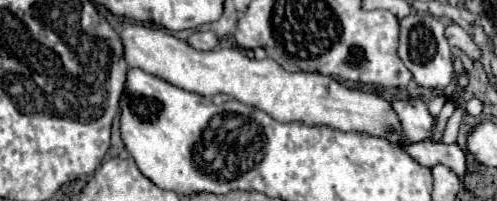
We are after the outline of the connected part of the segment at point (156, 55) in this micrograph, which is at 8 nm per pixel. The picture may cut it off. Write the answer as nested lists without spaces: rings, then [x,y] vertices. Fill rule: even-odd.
[[[119,24],[115,26],[119,38],[123,42],[125,62],[131,68],[139,68],[147,74],[153,74],[177,88],[201,94],[201,96],[215,96],[215,94],[229,94],[235,100],[259,108],[267,112],[271,118],[279,122],[295,122],[301,120],[305,124],[325,124],[343,132],[365,132],[373,136],[383,136],[393,144],[405,148],[405,152],[419,160],[423,166],[433,168],[435,164],[449,166],[457,176],[465,176],[465,152],[457,144],[443,144],[425,140],[419,144],[405,144],[399,140],[399,132],[389,132],[395,124],[395,112],[391,112],[391,104],[377,94],[345,88],[331,76],[323,74],[305,74],[305,72],[287,72],[275,60],[251,60],[243,52],[235,48],[215,48],[211,52],[199,52],[191,48],[187,42],[171,36],[169,32],[155,28],[155,26],[139,26],[139,24]]]

